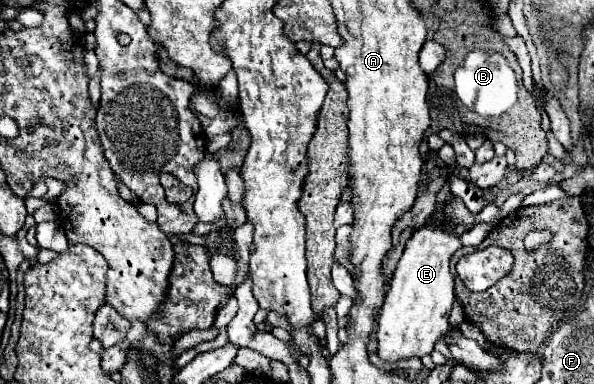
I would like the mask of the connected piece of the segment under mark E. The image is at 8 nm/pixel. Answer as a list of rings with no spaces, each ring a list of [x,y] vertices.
[[[453,196],[447,204],[439,206],[431,214],[431,224],[425,224],[413,232],[407,240],[401,260],[393,272],[393,280],[389,284],[385,304],[377,318],[377,342],[379,342],[379,358],[387,362],[397,362],[401,358],[421,358],[433,352],[433,346],[441,338],[445,330],[449,330],[447,316],[451,312],[451,304],[455,298],[455,280],[449,270],[451,256],[461,248],[461,240],[457,234],[451,234],[447,226],[467,226],[479,222],[495,223],[499,220],[499,208],[488,204],[479,214],[467,210],[461,198]]]

